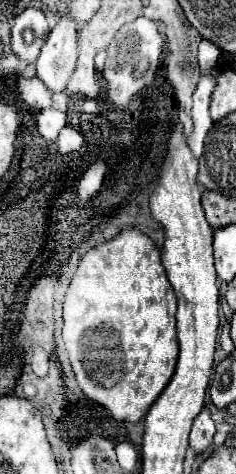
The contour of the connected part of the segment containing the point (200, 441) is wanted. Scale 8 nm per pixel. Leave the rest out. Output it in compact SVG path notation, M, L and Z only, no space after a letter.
M207 408L195 418L191 434L189 434L189 448L195 454L203 454L211 444L213 444L213 434L215 434L215 424L211 420L211 414Z

